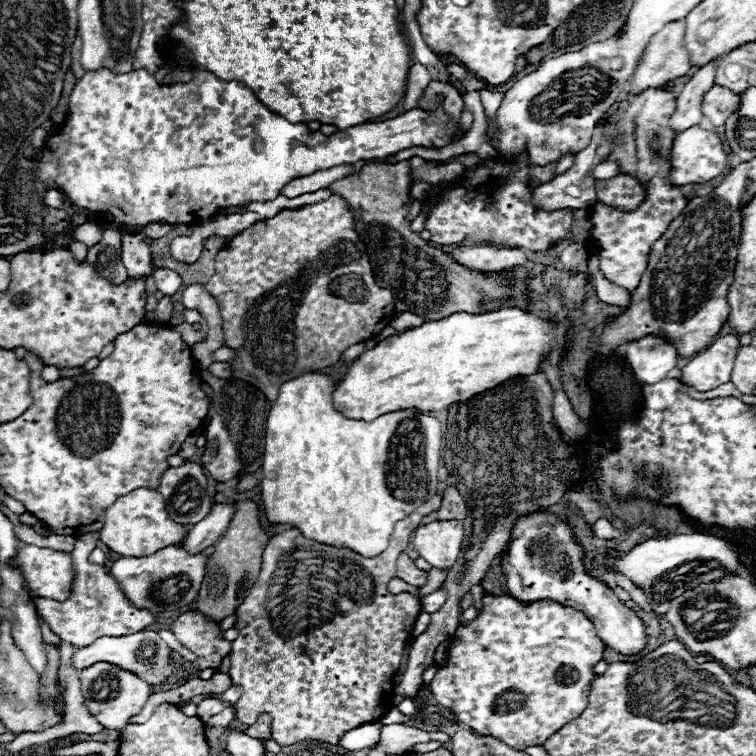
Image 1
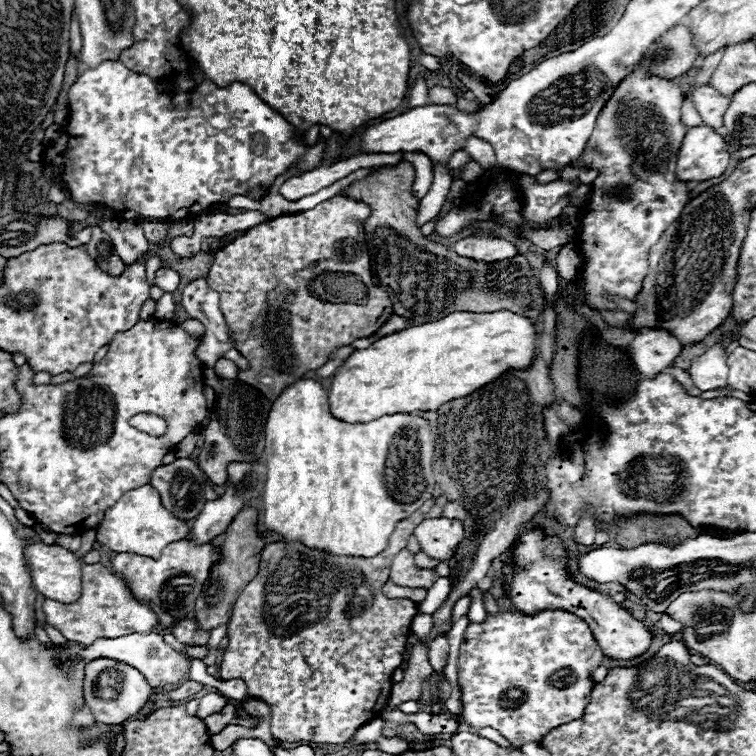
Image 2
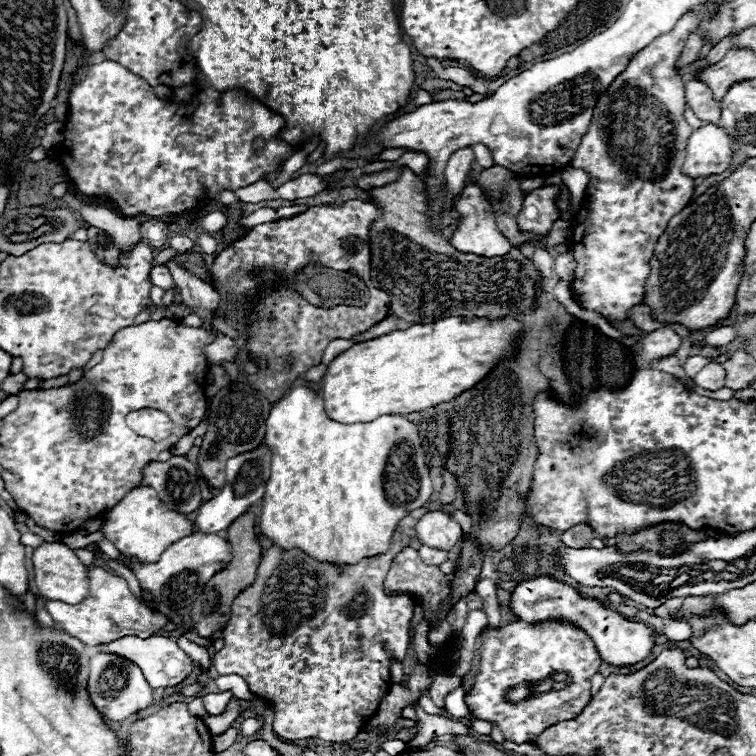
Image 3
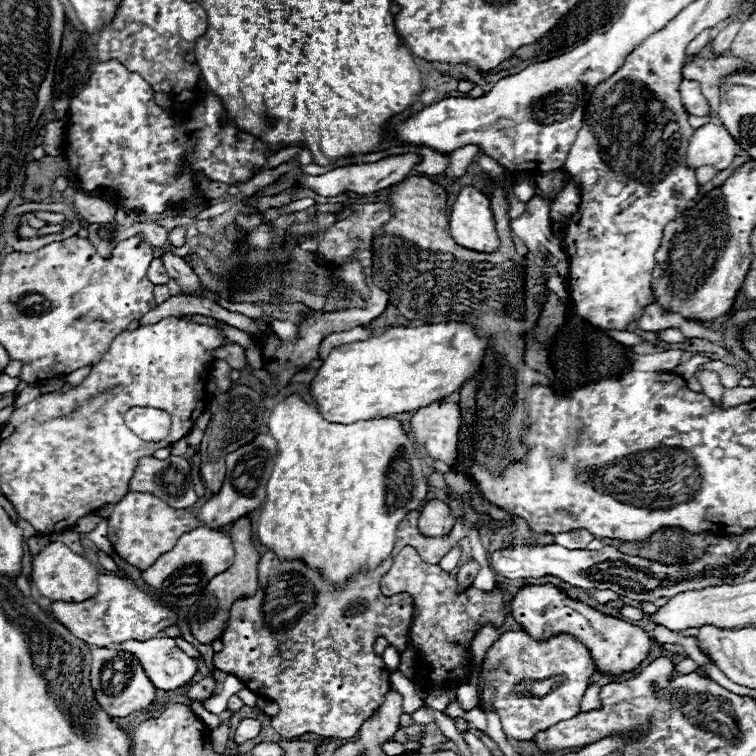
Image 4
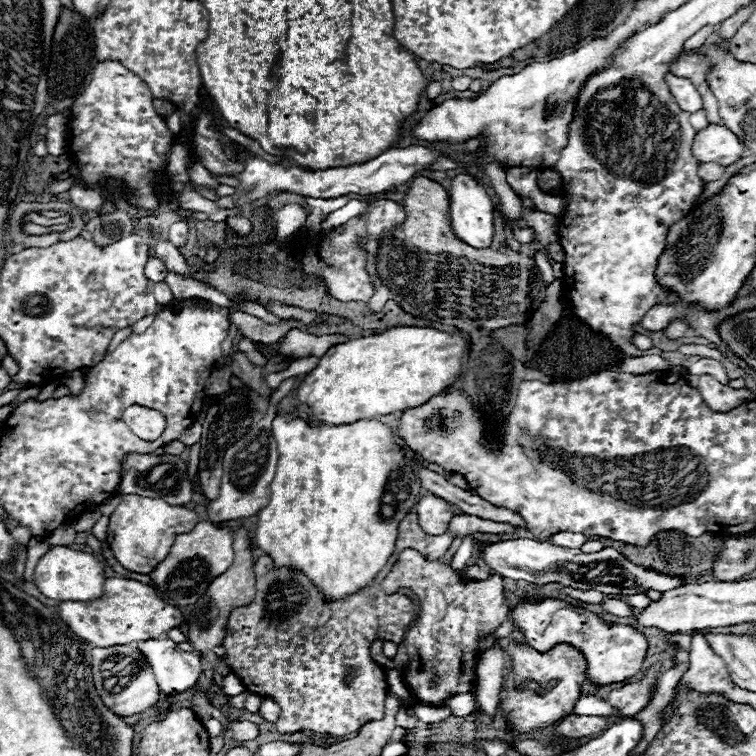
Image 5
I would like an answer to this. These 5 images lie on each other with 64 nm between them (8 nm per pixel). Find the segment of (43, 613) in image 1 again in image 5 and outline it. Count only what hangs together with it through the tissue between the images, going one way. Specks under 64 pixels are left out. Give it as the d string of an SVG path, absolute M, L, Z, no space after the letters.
M106 578L104 594L98 600L60 602L58 614L76 636L86 640L90 646L102 648L158 638L160 634L168 632L184 620L184 614L178 608L168 606L162 598L158 598L152 586L126 578Z

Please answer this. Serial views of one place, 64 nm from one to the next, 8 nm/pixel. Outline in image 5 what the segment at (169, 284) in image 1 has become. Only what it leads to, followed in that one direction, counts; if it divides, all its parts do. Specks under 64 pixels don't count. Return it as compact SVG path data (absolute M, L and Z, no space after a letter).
M152 256L152 258L148 260L148 264L146 264L144 274L146 274L146 278L152 280L152 282L164 282L164 278L168 276L168 270L166 270L166 266L164 266L162 260L158 260L158 258Z

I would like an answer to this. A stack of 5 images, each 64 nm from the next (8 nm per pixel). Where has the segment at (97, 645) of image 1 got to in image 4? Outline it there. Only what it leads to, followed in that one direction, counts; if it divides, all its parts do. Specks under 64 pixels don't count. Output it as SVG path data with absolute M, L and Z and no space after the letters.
M150 638L144 642L126 640L116 648L134 654L158 690L180 688L190 682L198 670L198 660L184 654L174 638Z

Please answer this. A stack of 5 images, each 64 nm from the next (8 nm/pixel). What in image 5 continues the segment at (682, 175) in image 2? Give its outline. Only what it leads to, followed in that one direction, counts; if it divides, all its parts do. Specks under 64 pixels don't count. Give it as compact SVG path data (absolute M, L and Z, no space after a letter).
M708 124L698 132L692 144L692 154L698 162L716 162L720 166L730 166L738 158L742 158L746 146L720 124Z

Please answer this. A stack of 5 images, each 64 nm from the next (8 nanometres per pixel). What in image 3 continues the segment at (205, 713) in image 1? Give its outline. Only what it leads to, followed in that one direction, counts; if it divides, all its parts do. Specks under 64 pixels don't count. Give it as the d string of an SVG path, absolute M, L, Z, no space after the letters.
M212 692L212 694L202 696L202 702L204 702L204 708L208 714L222 714L226 710L230 698L232 698L232 692Z

